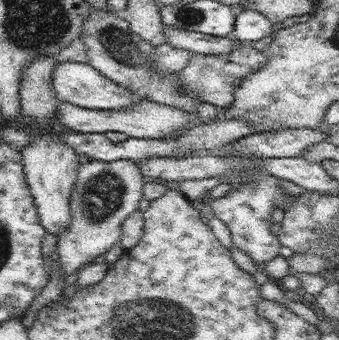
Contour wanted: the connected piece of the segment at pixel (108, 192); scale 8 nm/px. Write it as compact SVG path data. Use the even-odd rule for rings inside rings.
M91 159L79 166L76 184L70 194L70 224L57 238L63 278L66 274L80 272L97 256L120 242L124 219L138 209L143 198L143 186L144 175L137 161Z

